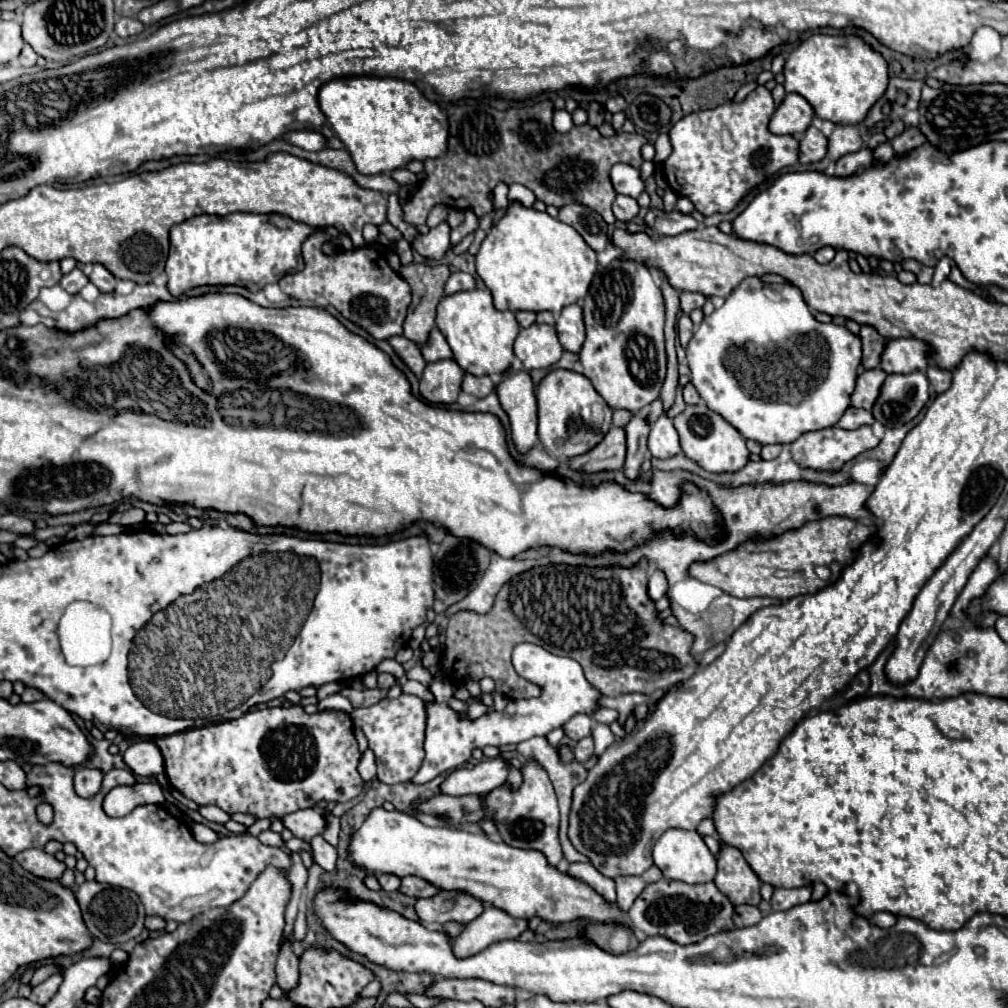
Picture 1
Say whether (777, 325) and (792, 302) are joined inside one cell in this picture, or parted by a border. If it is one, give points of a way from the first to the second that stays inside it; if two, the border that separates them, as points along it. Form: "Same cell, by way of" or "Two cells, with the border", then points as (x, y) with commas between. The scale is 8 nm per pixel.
Same cell, by way of (782, 314)

